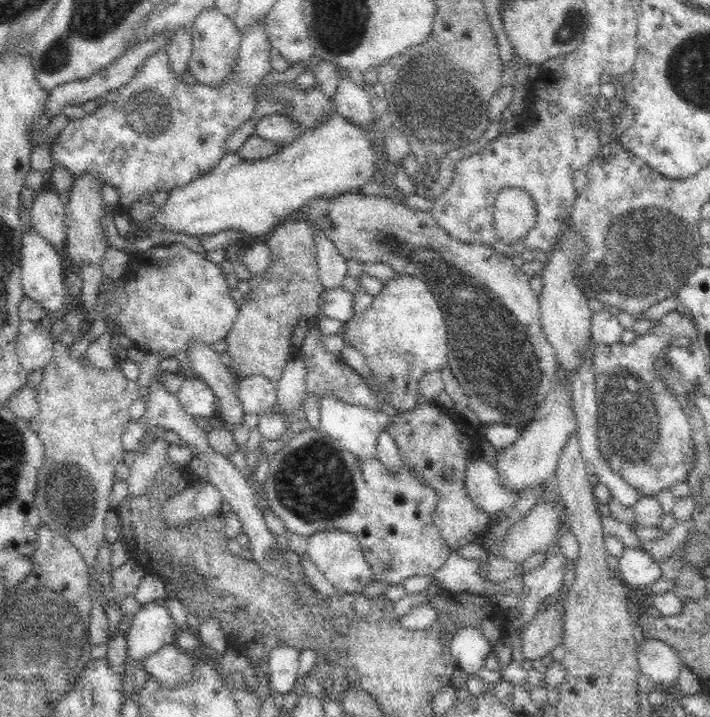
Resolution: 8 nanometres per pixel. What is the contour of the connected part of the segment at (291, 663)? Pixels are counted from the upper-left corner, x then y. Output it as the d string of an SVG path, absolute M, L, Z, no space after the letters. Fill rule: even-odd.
M276 648L270 656L269 670L271 671L270 687L278 694L290 696L300 685L300 656L294 648Z

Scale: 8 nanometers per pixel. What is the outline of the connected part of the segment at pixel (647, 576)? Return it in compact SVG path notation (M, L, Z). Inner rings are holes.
M624 548L619 558L618 574L629 584L630 591L636 596L641 596L641 591L654 579L660 577L658 562L644 554L639 548Z

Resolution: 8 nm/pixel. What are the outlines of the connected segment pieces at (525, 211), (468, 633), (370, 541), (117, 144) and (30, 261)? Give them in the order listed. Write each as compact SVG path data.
M505 189L496 198L491 231L508 247L526 242L539 224L535 199L521 189Z
M462 628L451 640L451 654L467 677L479 675L490 652L490 639L482 635L479 628Z
M320 429L302 430L284 449L268 458L263 490L268 506L284 521L286 531L309 537L326 529L338 529L356 535L366 561L372 565L374 580L400 584L412 576L436 574L450 560L452 550L431 519L437 501L435 490L424 486L406 466L400 474L392 475L380 460L358 462Z
M260 17L256 19L253 23L246 25L241 30L241 44L240 52L238 54L238 64L236 68L232 70L230 74L230 80L224 84L224 86L206 86L204 84L196 83L195 85L186 85L176 77L174 69L170 67L170 57L168 57L168 49L166 47L159 48L154 52L151 52L151 55L148 55L144 62L136 68L135 73L129 78L129 81L124 85L117 88L118 97L116 100L110 102L106 101L103 105L99 104L98 108L92 113L80 118L80 120L70 120L64 128L64 132L60 132L58 137L53 141L54 154L53 164L54 165L63 165L67 170L74 176L82 176L84 174L90 173L96 175L96 179L100 180L100 183L108 184L112 189L116 189L118 193L118 207L123 213L126 213L128 216L130 210L135 208L135 205L140 204L150 204L153 203L153 197L159 193L164 192L168 195L172 195L176 190L179 190L182 187L189 186L196 182L197 179L203 178L205 175L208 175L210 172L213 172L224 158L228 157L228 150L226 149L226 144L230 142L230 138L246 124L250 122L254 116L254 108L256 103L253 101L251 96L251 86L262 80L267 72L270 72L270 60L272 60L272 41L270 41L270 33L266 29L266 18Z
M26 228L22 234L21 246L21 287L24 295L32 302L44 308L47 313L58 311L68 300L67 288L64 284L65 268L61 253L52 249L42 236L33 228Z

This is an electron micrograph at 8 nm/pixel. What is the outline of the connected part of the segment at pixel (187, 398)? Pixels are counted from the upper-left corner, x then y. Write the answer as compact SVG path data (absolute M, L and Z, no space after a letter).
M185 375L177 397L184 410L194 418L207 419L217 415L216 397L212 389L200 379Z

